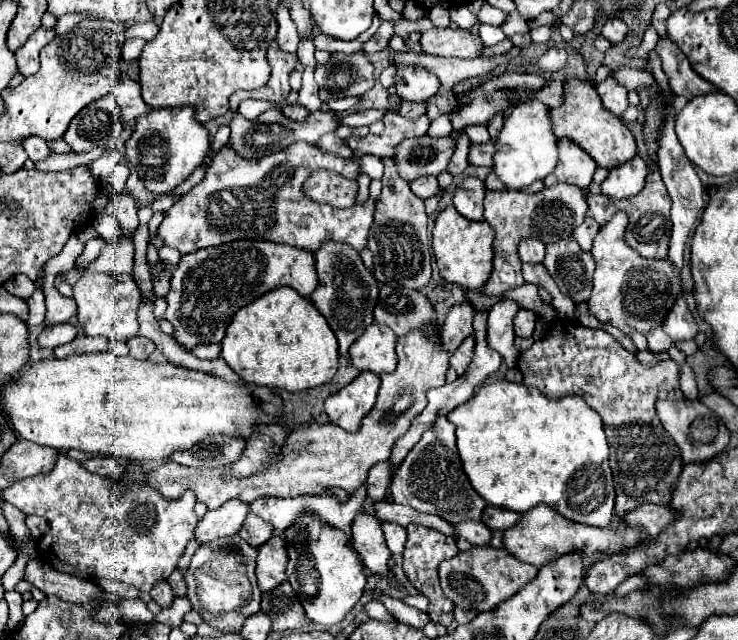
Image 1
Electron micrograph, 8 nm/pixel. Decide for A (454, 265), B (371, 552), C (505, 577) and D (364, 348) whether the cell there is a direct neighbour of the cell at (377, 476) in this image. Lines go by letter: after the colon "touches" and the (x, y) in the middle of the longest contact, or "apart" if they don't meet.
A: apart
B: touches (366, 514)
C: apart
D: apart

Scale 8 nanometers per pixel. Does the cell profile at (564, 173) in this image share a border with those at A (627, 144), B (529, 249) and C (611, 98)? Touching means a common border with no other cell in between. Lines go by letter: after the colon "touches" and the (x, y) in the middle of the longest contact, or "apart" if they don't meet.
A: touches (582, 149)
B: apart
C: apart

